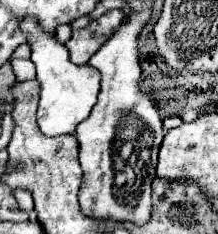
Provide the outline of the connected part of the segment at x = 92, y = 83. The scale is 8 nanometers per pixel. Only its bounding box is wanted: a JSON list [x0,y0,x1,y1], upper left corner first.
[22,19,100,137]

